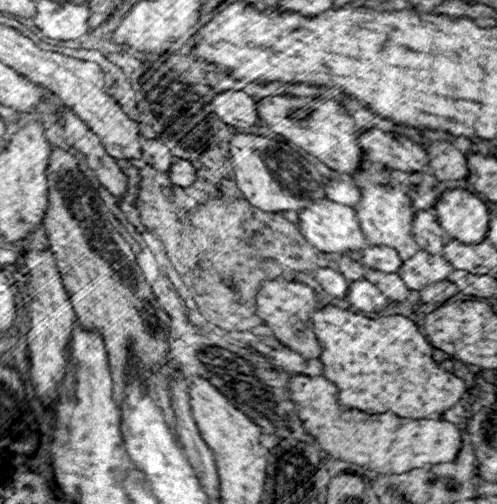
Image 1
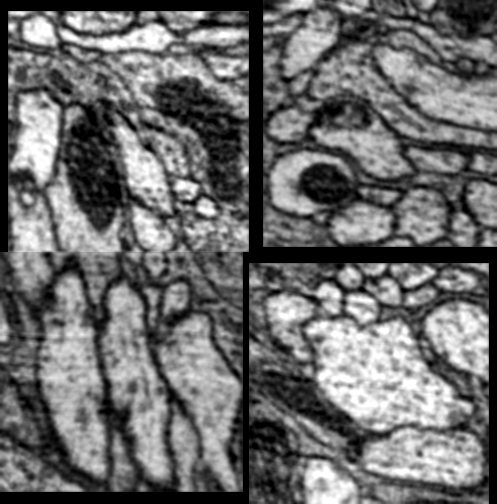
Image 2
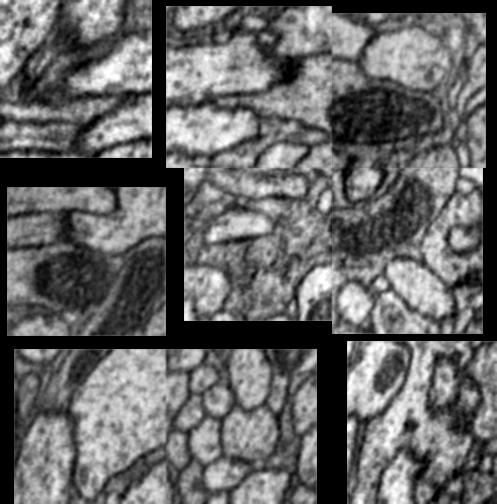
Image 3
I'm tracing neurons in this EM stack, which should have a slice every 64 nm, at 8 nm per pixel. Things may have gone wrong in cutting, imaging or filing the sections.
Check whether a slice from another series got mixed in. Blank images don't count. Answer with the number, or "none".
none

